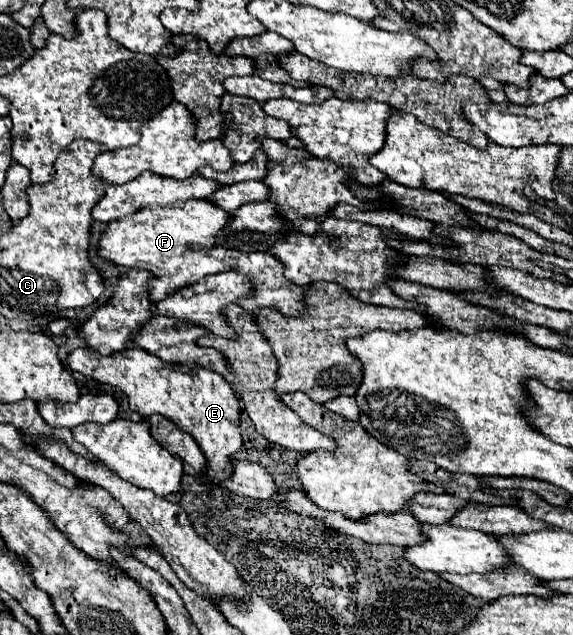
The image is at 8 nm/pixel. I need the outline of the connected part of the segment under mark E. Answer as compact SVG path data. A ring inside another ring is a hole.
M75 349L67 357L69 369L79 371L99 383L121 389L129 397L129 409L142 417L153 414L165 415L171 419L181 431L189 433L201 451L205 453L205 483L213 483L217 479L229 479L233 473L231 455L237 453L243 445L239 427L239 399L231 391L229 383L211 369L189 369L183 365L169 365L157 359L143 349L125 349L121 353L113 353L103 357L93 349Z

